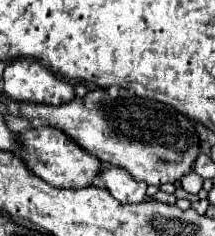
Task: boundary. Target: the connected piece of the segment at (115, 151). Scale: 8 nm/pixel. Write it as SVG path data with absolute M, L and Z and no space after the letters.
M91 89L85 97L75 97L63 107L39 107L37 103L19 103L19 117L33 121L43 119L51 127L63 129L79 147L99 161L127 169L135 181L147 185L175 183L191 171L199 155L195 121L159 101L141 97L111 99L105 89Z

